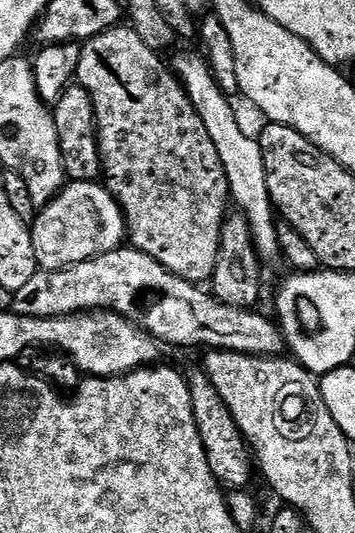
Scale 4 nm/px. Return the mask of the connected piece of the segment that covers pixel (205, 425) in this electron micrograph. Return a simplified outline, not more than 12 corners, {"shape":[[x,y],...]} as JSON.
{"shape":[[201,368],[188,373],[200,443],[227,490],[247,488],[256,463]]}

